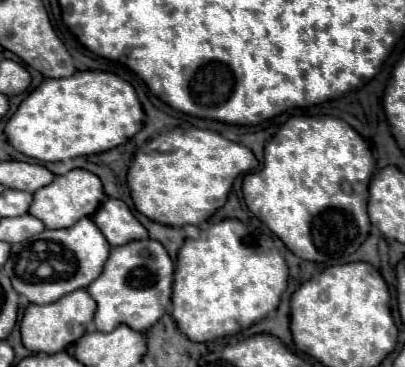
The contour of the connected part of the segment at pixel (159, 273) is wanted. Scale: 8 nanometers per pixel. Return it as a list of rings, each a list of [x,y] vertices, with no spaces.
[[[141,239],[113,247],[101,275],[87,287],[89,295],[97,303],[93,317],[97,331],[113,331],[117,325],[129,325],[133,331],[145,333],[165,313],[171,301],[171,283],[173,261],[159,241]]]

